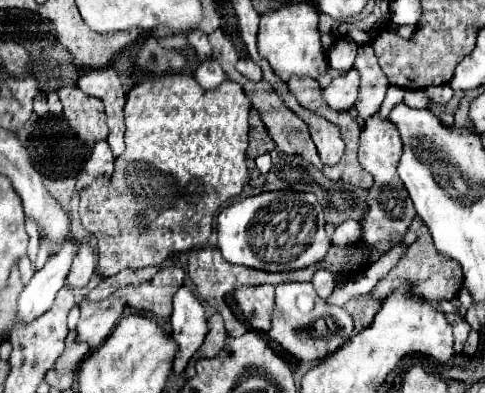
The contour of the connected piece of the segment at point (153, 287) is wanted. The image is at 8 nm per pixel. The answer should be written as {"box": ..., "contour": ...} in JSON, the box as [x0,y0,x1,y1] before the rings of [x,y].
{"box":[76,267,184,347],"contour":[[[162,267],[152,281],[142,283],[142,285],[122,287],[116,293],[112,293],[108,299],[100,301],[100,303],[82,299],[80,301],[80,321],[78,321],[78,327],[76,327],[76,331],[78,331],[76,341],[84,341],[90,347],[102,345],[108,339],[110,331],[114,331],[114,327],[120,323],[122,315],[130,313],[130,309],[134,309],[132,313],[152,315],[156,319],[168,319],[170,313],[172,313],[172,297],[178,291],[178,287],[182,287],[182,285],[184,285],[184,269],[180,269],[180,267]]]}

